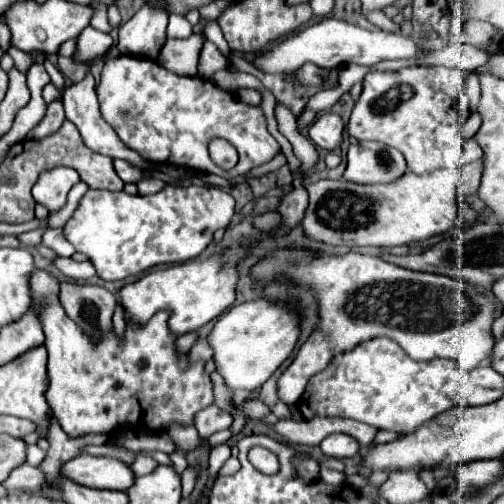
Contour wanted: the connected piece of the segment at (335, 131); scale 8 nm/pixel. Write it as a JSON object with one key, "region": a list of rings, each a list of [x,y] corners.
{"region":[[[323,114],[309,128],[309,138],[325,150],[335,150],[343,142],[343,120],[337,114]]]}

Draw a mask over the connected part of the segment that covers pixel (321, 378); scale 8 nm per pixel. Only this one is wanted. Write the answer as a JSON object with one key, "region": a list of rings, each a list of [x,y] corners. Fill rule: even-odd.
{"region":[[[373,338],[335,358],[327,370],[315,374],[299,400],[299,410],[307,420],[313,416],[339,416],[405,436],[427,418],[461,406],[473,390],[475,382],[471,382],[467,370],[459,370],[455,360],[415,362],[393,340]]]}

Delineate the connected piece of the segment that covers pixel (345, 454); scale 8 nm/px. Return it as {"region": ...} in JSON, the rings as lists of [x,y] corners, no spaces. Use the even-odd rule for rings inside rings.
{"region":[[[331,434],[319,444],[319,448],[323,450],[325,456],[331,456],[331,458],[351,458],[359,454],[361,444],[349,434]]]}

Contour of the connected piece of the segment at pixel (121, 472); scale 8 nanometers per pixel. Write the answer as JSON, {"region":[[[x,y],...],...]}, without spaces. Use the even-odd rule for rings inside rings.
{"region":[[[87,454],[67,460],[61,466],[59,476],[71,478],[83,486],[107,490],[127,490],[135,482],[135,476],[127,464],[113,458],[95,458]]]}

